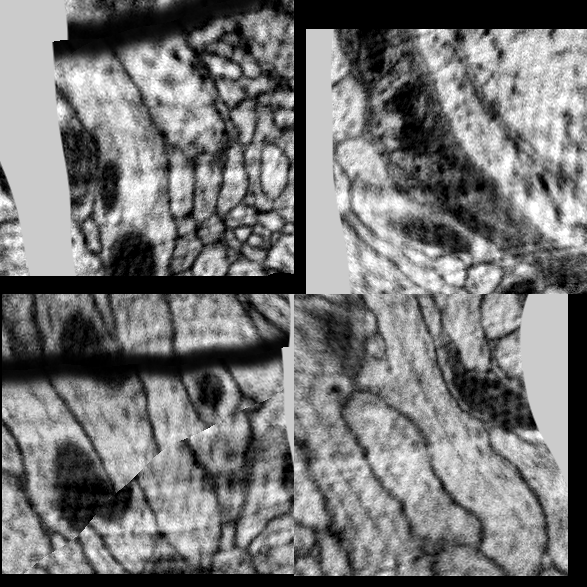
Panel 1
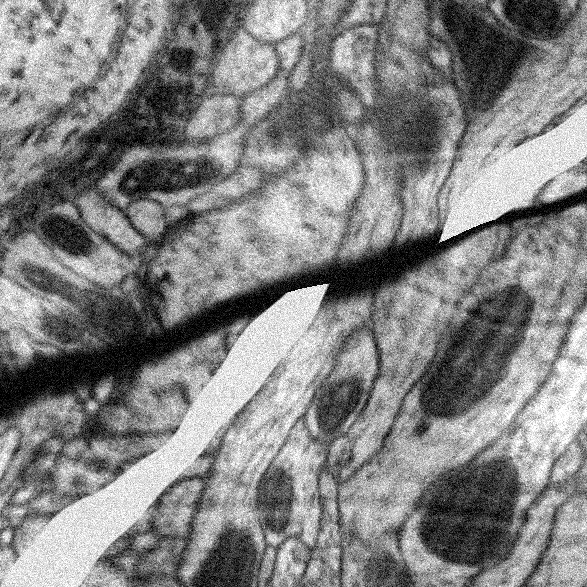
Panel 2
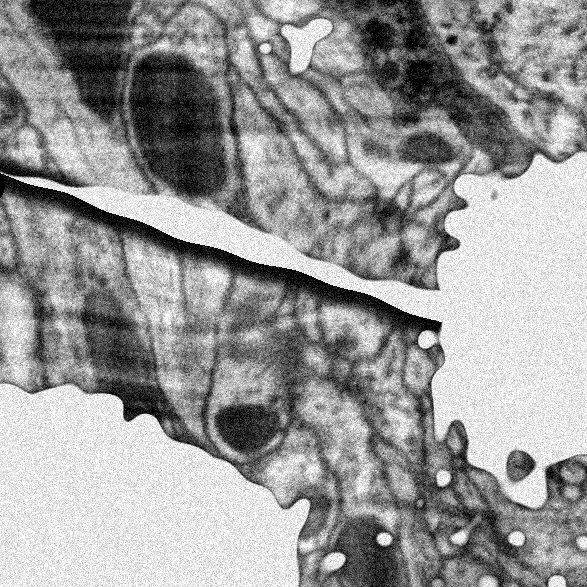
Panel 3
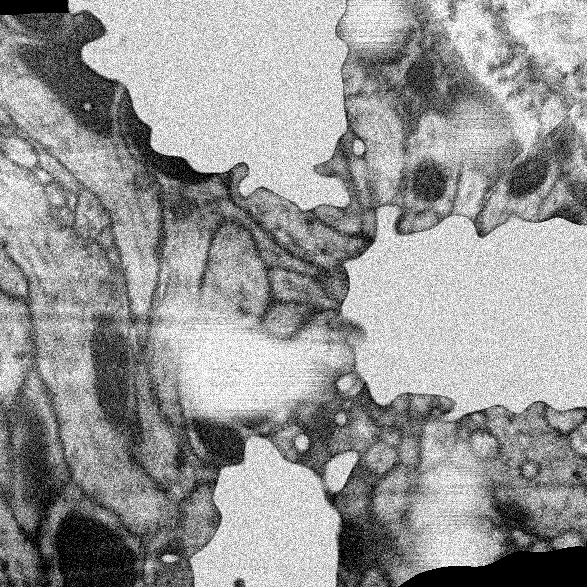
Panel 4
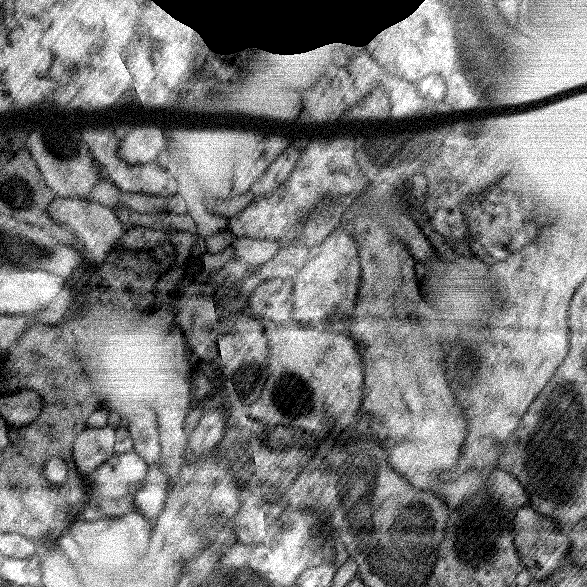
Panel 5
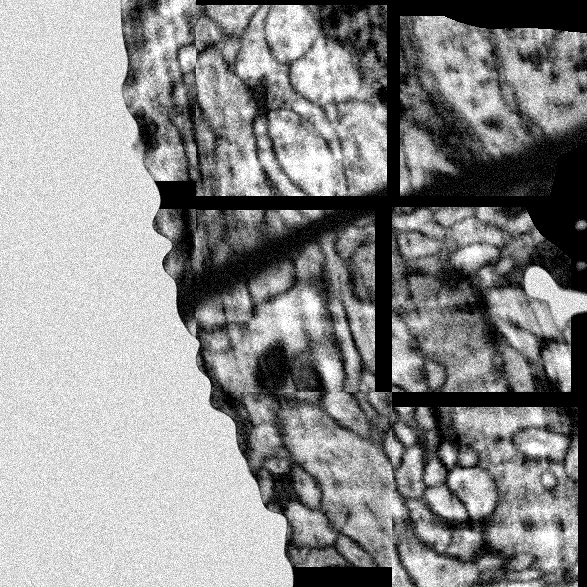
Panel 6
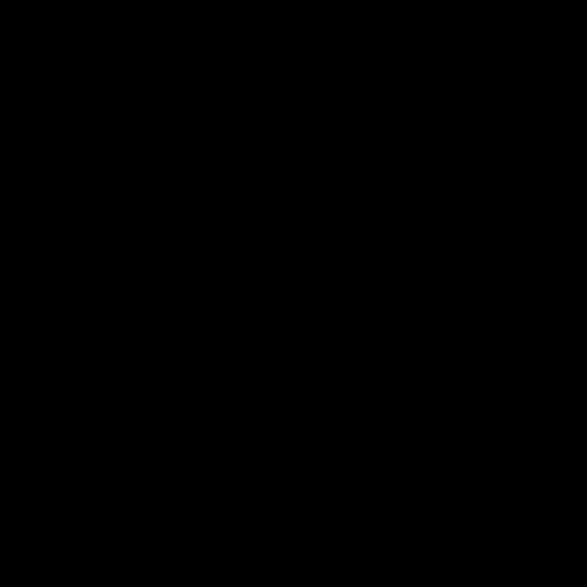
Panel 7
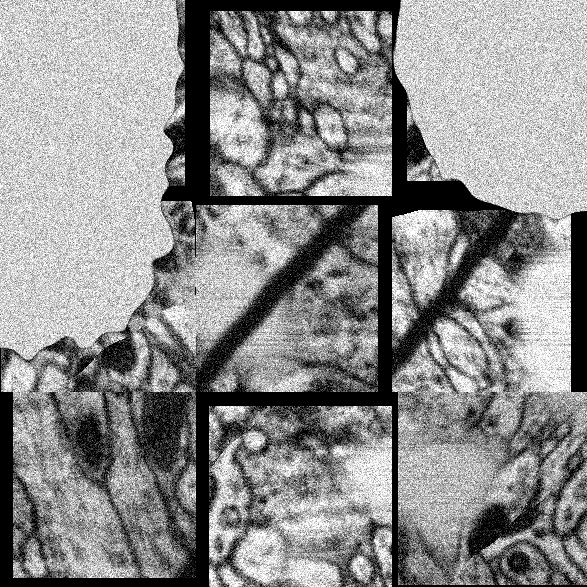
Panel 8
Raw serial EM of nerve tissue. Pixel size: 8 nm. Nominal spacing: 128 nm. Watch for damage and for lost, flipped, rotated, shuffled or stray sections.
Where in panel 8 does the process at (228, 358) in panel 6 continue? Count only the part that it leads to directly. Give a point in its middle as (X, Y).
(491, 534)

